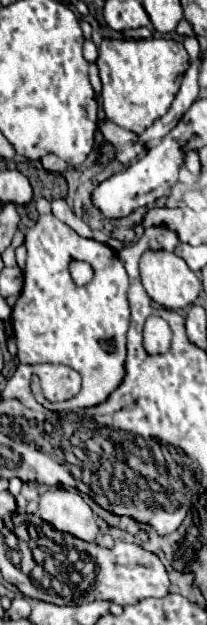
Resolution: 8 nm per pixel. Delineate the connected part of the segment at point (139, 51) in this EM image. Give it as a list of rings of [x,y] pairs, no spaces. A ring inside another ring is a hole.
[[[104,38],[98,48],[96,66],[102,80],[102,108],[106,118],[124,130],[144,132],[154,120],[168,112],[178,94],[182,74],[190,66],[190,58],[176,40]]]

